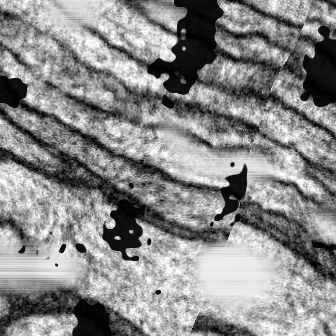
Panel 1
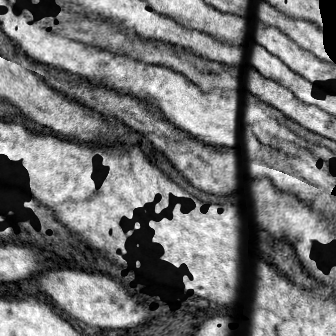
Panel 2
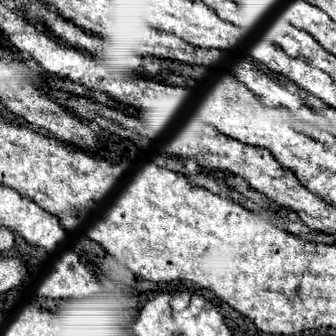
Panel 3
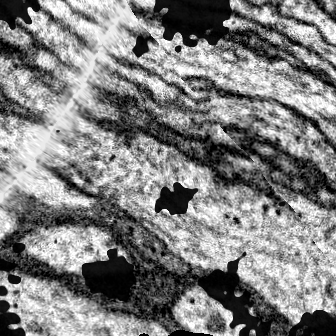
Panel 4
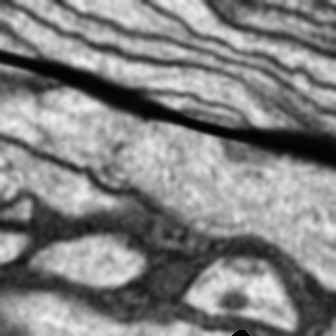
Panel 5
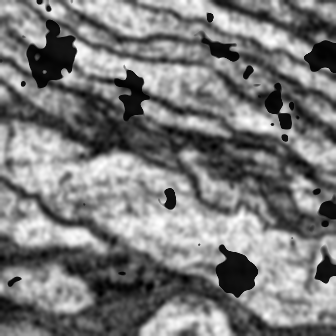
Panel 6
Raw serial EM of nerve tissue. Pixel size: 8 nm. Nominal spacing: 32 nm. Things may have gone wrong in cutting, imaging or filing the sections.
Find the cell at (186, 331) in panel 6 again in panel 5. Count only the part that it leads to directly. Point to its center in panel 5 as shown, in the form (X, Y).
(225, 293)

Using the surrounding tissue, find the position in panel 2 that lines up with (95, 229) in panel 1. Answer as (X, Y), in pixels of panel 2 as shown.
(133, 191)

